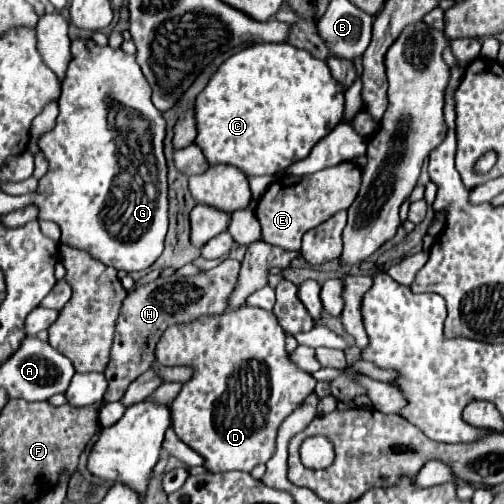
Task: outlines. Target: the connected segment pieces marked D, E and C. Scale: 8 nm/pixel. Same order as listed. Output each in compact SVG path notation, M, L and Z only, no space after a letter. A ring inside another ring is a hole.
M250 306L194 324L176 324L162 334L156 362L194 368L192 380L170 404L172 428L206 460L208 472L250 472L256 464L268 462L278 426L314 392L316 380L288 358L284 346L286 332L276 316Z
M342 162L338 166L324 168L308 176L292 176L292 174L278 176L256 206L256 218L262 224L264 242L280 246L284 250L298 252L301 249L302 237L308 230L320 226L336 212L350 208L350 204L358 196L360 184L362 184L360 166L354 162Z
M288 42L254 44L230 56L210 78L208 86L196 98L198 136L196 144L202 148L210 164L232 164L248 176L278 174L290 164L304 160L314 144L332 132L344 118L344 90L330 74L324 60L300 50Z

